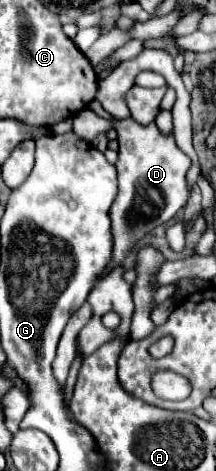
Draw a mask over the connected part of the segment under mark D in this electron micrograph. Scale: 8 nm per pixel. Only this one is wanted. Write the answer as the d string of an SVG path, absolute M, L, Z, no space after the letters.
M99 101L89 103L89 109L99 117L113 123L113 129L119 137L119 159L117 159L117 173L119 173L119 195L111 207L111 231L113 231L113 267L117 267L125 253L133 249L133 245L149 233L153 227L167 223L191 197L191 189L187 185L187 171L191 169L191 159L185 155L177 143L175 135L163 135L157 123L141 125L135 119L117 119L109 115Z

